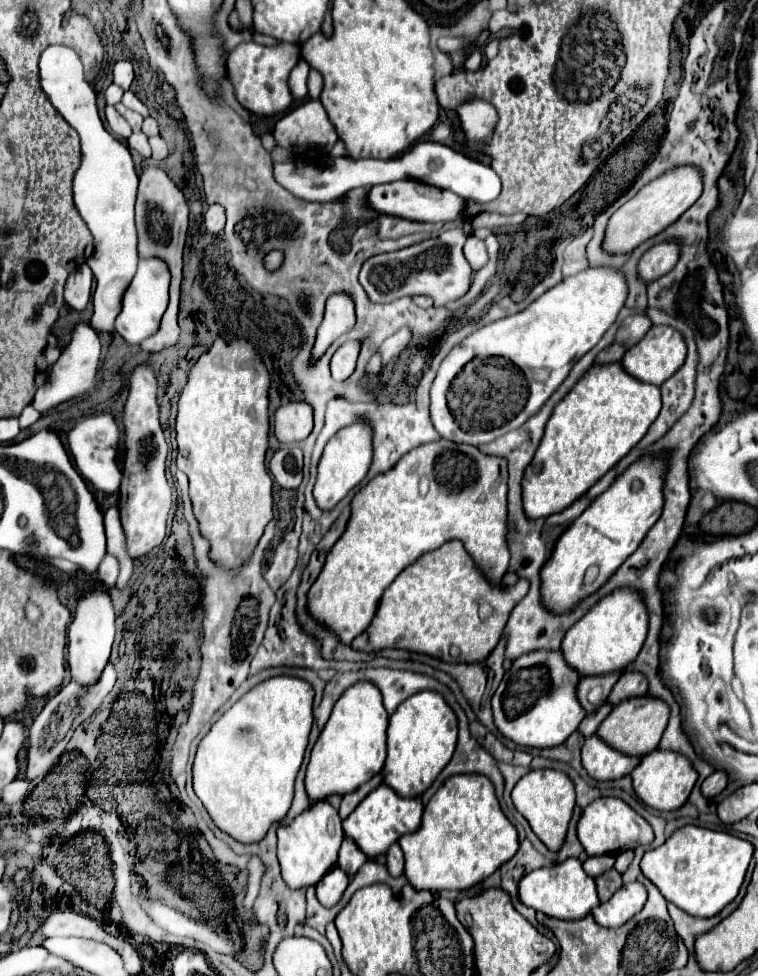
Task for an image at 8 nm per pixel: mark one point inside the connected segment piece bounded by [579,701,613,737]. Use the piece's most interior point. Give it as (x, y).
(593, 720)

